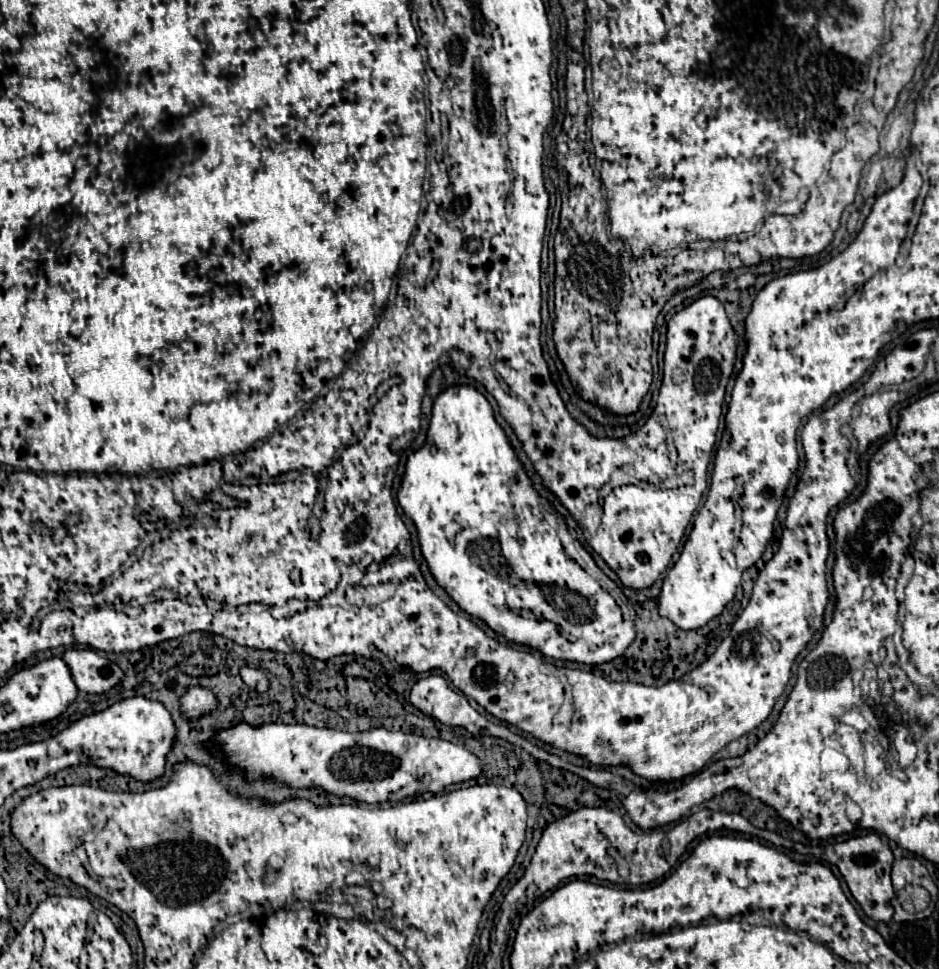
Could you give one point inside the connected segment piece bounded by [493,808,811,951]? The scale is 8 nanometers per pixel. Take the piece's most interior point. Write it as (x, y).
(588, 842)

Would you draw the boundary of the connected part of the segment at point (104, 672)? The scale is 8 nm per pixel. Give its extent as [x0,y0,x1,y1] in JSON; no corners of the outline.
[61,648,123,694]

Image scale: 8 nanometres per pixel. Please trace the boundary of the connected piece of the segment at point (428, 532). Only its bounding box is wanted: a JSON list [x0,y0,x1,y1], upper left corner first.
[397,386,635,664]

